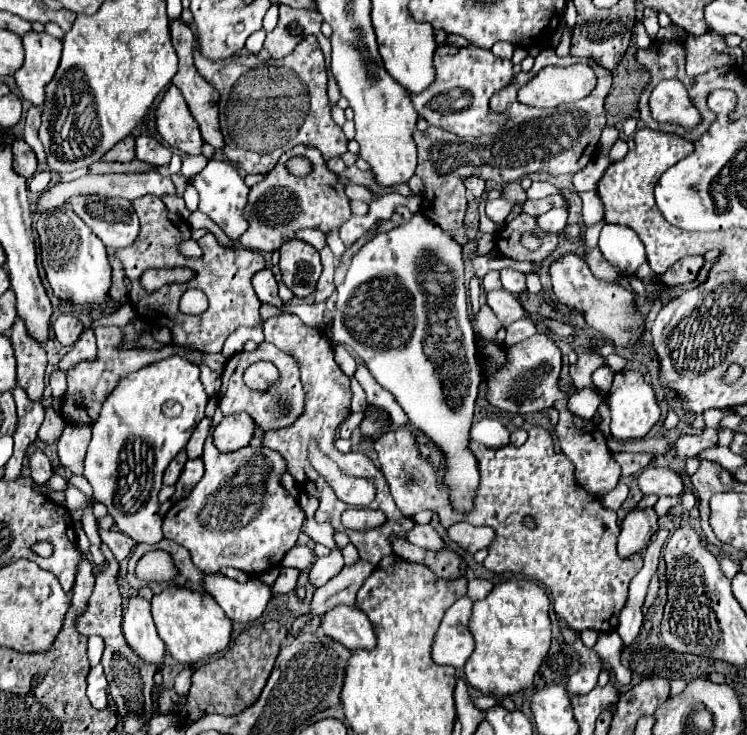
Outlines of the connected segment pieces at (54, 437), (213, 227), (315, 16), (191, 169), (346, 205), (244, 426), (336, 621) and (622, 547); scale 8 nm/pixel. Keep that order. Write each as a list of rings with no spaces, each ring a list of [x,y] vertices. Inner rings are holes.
[[[47,405],[45,407],[45,421],[41,425],[41,435],[47,435],[47,437],[39,437],[39,439],[47,445],[53,445],[59,441],[63,429],[65,429],[65,421],[59,417],[59,413],[53,408],[53,405]]]
[[[197,210],[191,213],[187,222],[192,229],[206,228],[208,231],[212,232],[217,237],[219,243],[224,247],[234,246],[225,232],[201,211]]]
[[[279,5],[279,23],[271,33],[267,33],[263,47],[269,51],[269,55],[273,59],[281,59],[281,57],[289,55],[289,51],[293,51],[303,37],[315,35],[321,45],[321,51],[325,55],[325,61],[329,65],[331,43],[321,33],[321,23],[323,23],[323,19],[321,19],[319,11],[293,9],[289,5]]]
[[[187,155],[187,157],[182,158],[182,167],[181,174],[187,181],[191,181],[199,171],[203,171],[203,167],[207,165],[207,157],[203,157],[203,155],[197,155],[197,157],[191,157],[191,155]]]
[[[285,153],[279,158],[276,166],[257,185],[251,187],[247,205],[245,205],[245,221],[249,223],[247,231],[239,237],[241,245],[247,249],[257,249],[261,253],[279,251],[281,245],[295,237],[301,229],[319,229],[329,235],[333,229],[341,229],[343,223],[351,217],[351,201],[345,195],[345,185],[335,185],[338,176],[327,166],[327,163],[315,165],[305,177],[290,174],[285,167]]]
[[[237,413],[223,417],[223,421],[213,431],[213,439],[221,453],[229,453],[249,445],[249,441],[253,439],[253,431],[255,421],[245,413]]]
[[[339,605],[333,615],[331,611],[325,613],[321,617],[321,627],[325,635],[329,635],[331,639],[337,639],[351,651],[357,651],[357,649],[369,651],[369,649],[375,649],[377,645],[377,637],[371,621],[363,611],[353,607]]]
[[[653,509],[631,511],[621,525],[621,535],[619,535],[619,545],[617,545],[619,557],[627,559],[643,551],[649,545],[655,531],[657,531],[657,515]]]

